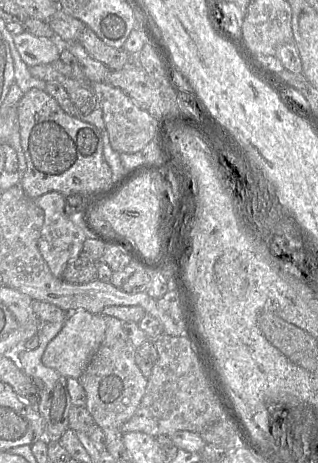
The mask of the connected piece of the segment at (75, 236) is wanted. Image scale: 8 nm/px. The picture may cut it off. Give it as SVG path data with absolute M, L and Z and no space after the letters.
M53 191L34 199L35 204L44 212L44 223L38 241L39 251L56 278L62 278L63 272L71 261L77 259L83 248L86 234L65 212L66 197Z

